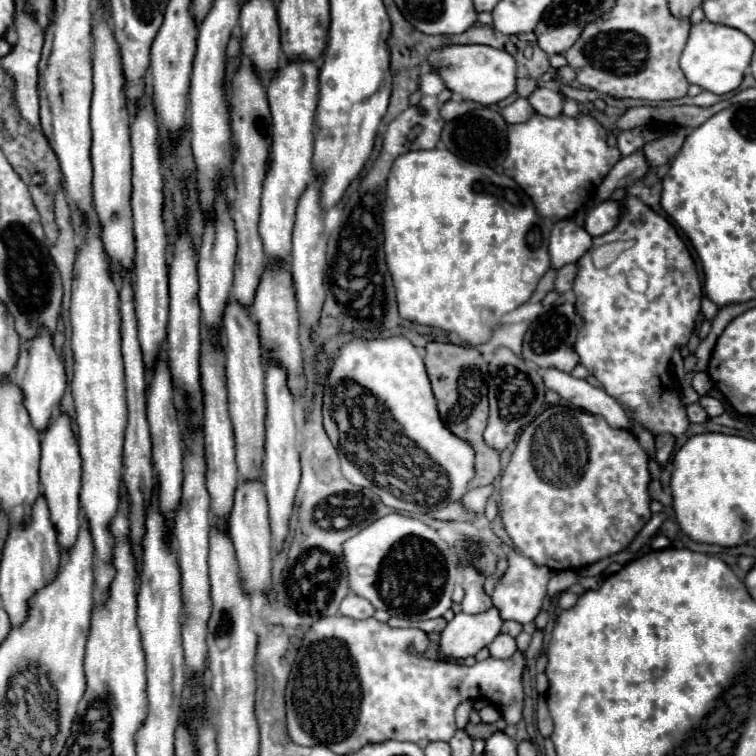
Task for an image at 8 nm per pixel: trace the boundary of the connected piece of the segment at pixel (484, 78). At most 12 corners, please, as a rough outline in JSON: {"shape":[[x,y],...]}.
{"shape":[[446,46],[428,62],[462,100],[516,90],[516,62],[492,46]]}

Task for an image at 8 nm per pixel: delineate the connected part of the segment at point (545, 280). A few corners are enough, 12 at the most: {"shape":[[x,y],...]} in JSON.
{"shape":[[550,270],[538,282],[530,302],[540,300],[554,290],[556,270]]}

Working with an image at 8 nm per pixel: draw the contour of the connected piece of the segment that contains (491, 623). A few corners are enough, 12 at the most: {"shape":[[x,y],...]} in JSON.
{"shape":[[500,610],[458,612],[442,630],[446,658],[468,658],[502,628]]}

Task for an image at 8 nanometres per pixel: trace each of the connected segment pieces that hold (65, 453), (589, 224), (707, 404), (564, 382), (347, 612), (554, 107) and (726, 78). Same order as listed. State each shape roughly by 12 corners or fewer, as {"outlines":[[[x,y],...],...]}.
{"outlines":[[[70,418],[42,434],[40,484],[62,558],[80,528],[82,458]],[[606,200],[588,212],[590,236],[612,230],[620,220],[620,202]],[[702,396],[700,406],[710,418],[724,414],[724,404],[712,396]],[[554,368],[548,390],[612,428],[630,430],[624,408],[602,388]],[[356,594],[340,604],[340,614],[362,620],[374,614],[374,606]],[[536,88],[528,102],[542,116],[562,112],[562,96],[548,88]],[[702,20],[680,68],[714,94],[740,86],[754,42]]]}

